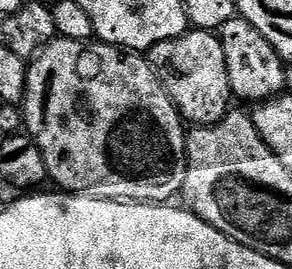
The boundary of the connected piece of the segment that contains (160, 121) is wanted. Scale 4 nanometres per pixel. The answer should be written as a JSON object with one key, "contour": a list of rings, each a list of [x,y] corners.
{"contour":[[[57,37],[31,60],[28,67],[28,80],[24,86],[23,107],[24,123],[28,126],[26,128],[27,134],[38,145],[38,149],[46,161],[48,179],[60,186],[57,188],[68,193],[95,195],[98,199],[114,199],[129,203],[158,203],[161,205],[175,200],[172,198],[181,194],[186,166],[186,127],[182,122],[180,112],[172,104],[172,99],[158,81],[154,69],[148,64],[147,58],[143,54],[125,51],[118,47],[112,47],[109,43],[99,41],[83,43],[82,41]]]}

